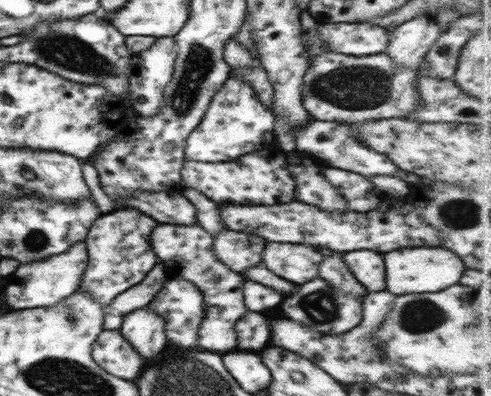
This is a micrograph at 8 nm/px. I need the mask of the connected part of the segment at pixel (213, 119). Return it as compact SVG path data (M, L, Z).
M229 76L212 97L204 118L190 133L185 158L200 162L228 162L270 146L275 116L242 77Z

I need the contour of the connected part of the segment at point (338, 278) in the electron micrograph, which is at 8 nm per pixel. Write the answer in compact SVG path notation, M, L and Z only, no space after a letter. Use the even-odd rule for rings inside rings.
M342 254L324 256L319 267L319 277L323 278L332 288L342 290L350 296L364 296L366 290L360 282L356 282L354 274L348 270L348 266L342 260Z

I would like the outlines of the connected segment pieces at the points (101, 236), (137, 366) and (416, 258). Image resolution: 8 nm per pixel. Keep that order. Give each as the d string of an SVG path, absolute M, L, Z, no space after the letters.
M119 209L102 214L90 228L85 243L87 246L88 266L84 270L79 288L85 288L91 297L107 306L118 294L144 280L159 259L149 243L150 234L160 223L136 209Z
M102 330L92 345L91 355L100 368L124 380L135 380L146 366L142 355L119 330Z
M404 248L384 254L386 260L386 290L400 296L412 292L438 292L460 280L466 266L462 260L444 248Z

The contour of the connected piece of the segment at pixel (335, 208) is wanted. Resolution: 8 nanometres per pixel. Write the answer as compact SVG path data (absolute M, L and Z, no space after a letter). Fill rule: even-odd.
M294 150L288 153L288 158L287 167L296 181L296 200L318 206L332 214L350 212L346 199L324 178L320 164L313 155Z

